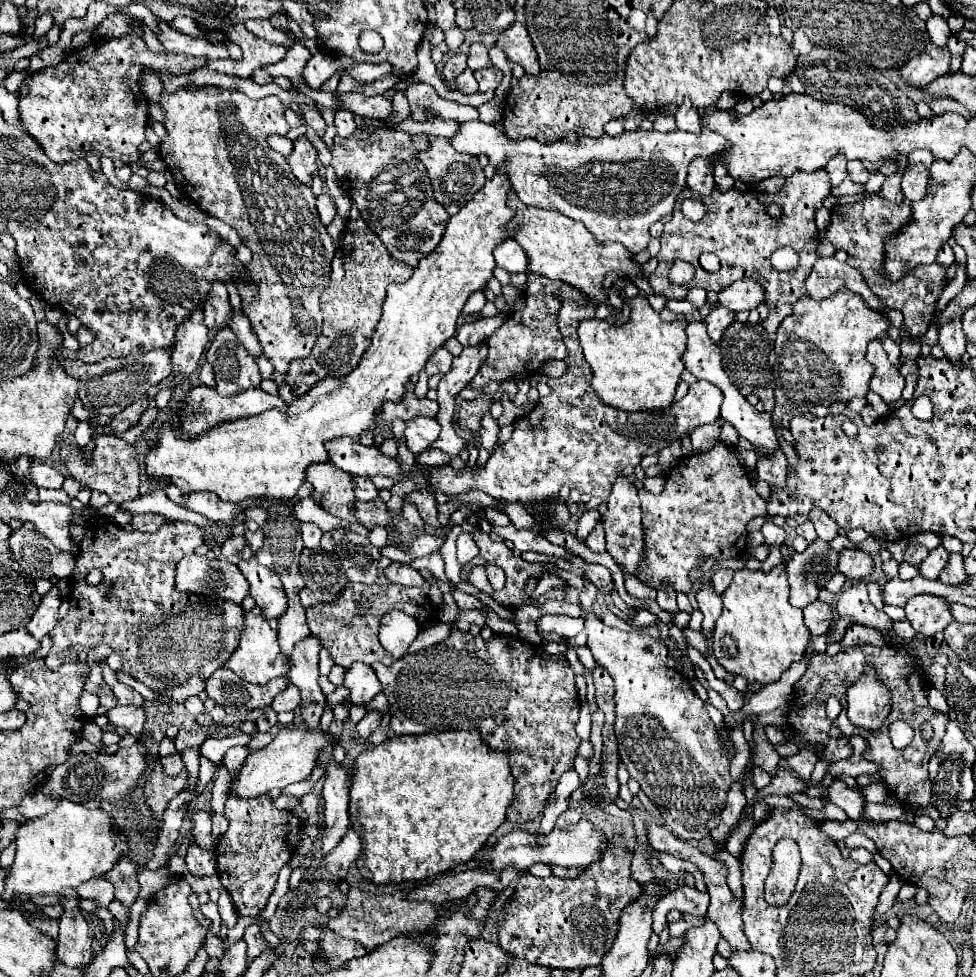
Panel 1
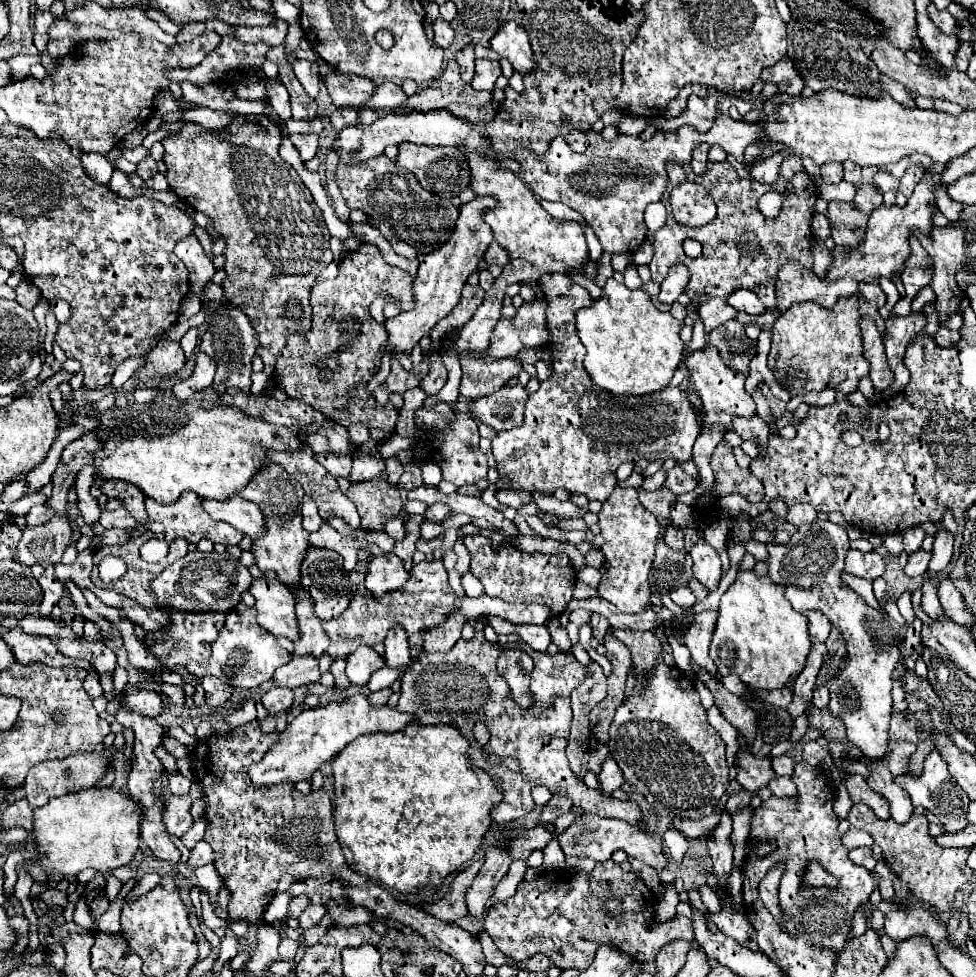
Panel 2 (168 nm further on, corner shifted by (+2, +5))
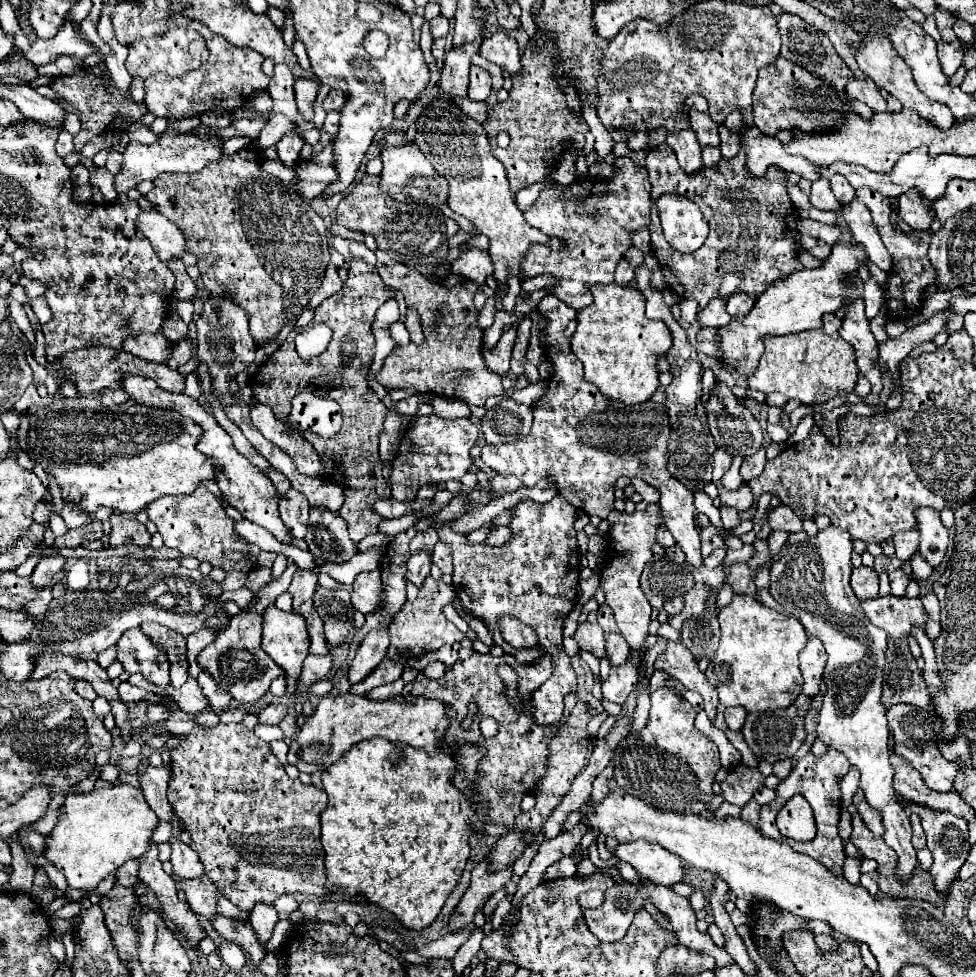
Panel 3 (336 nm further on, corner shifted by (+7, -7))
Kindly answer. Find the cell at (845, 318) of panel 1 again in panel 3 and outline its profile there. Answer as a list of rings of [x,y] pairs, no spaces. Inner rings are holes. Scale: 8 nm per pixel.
[[[828,314],[822,318],[824,324],[820,330],[804,330],[798,334],[786,334],[786,336],[766,336],[764,344],[766,344],[766,352],[760,358],[760,364],[756,368],[756,372],[748,378],[748,388],[750,390],[762,390],[764,394],[770,392],[780,392],[786,398],[796,398],[802,404],[820,404],[820,402],[828,402],[834,396],[842,394],[842,392],[852,392],[852,388],[856,386],[856,378],[858,378],[858,366],[856,366],[856,354],[852,344],[848,344],[846,340],[840,338],[838,330],[842,320],[836,314]]]

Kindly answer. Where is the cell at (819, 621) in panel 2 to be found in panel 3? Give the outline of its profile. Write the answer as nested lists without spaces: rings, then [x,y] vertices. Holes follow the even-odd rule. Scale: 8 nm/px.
[[[810,636],[806,648],[800,652],[800,668],[802,668],[802,676],[804,676],[802,692],[804,692],[806,696],[818,694],[820,676],[822,676],[824,666],[826,666],[824,644],[822,644],[818,638],[812,638],[812,636]]]

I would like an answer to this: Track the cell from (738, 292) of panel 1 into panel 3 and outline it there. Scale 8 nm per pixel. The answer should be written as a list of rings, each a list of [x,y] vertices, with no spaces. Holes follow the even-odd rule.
[[[742,292],[736,296],[730,296],[726,302],[726,310],[734,320],[744,320],[748,316],[748,312],[752,310],[752,306],[754,306],[754,298],[744,296]]]

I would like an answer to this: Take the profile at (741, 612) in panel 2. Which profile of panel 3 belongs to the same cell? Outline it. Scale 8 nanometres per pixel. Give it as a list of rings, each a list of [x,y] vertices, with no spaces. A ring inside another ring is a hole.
[[[734,594],[734,600],[718,612],[722,630],[720,648],[706,668],[710,684],[718,690],[722,706],[744,706],[748,712],[786,708],[802,692],[798,654],[808,634],[794,618],[766,608],[760,600]]]

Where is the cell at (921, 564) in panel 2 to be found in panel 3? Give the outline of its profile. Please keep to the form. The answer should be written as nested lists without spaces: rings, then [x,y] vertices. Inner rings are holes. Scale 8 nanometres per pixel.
[[[898,568],[898,570],[894,570],[892,574],[890,574],[890,586],[892,586],[892,594],[894,596],[904,596],[904,592],[906,592],[906,586],[908,586],[908,582],[910,582],[912,578],[902,570],[902,568]]]

